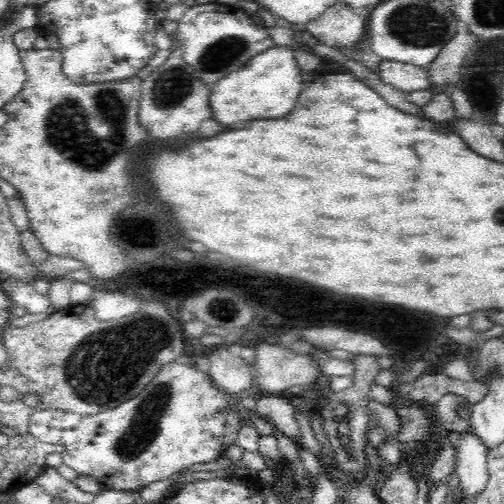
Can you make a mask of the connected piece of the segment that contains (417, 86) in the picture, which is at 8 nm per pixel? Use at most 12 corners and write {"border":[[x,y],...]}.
{"border":[[381,60],[384,84],[405,93],[430,87],[425,66]]}

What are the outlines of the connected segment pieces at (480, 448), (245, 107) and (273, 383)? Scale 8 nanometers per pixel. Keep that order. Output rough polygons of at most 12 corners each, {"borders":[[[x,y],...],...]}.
{"borders":[[[474,432],[454,436],[459,489],[467,500],[489,479],[488,450]],[[272,46],[210,86],[222,126],[298,102],[293,49]],[[282,344],[256,349],[256,390],[281,394],[313,387],[314,354]]]}

